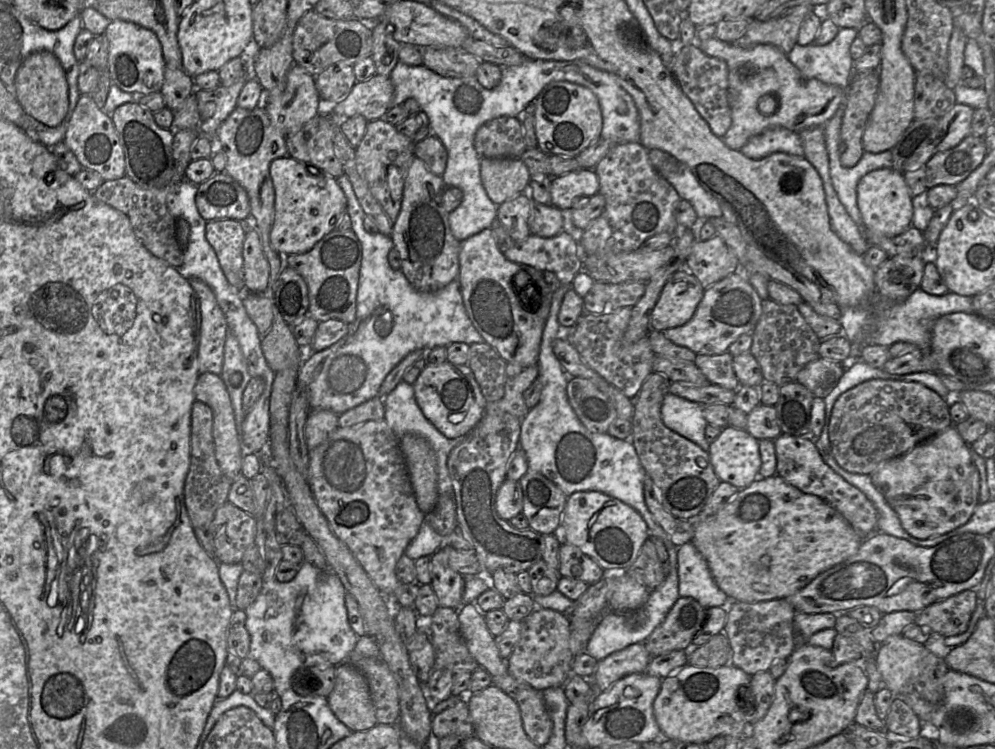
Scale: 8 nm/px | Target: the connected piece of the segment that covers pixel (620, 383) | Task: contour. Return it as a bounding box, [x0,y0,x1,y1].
[570,307,655,399]

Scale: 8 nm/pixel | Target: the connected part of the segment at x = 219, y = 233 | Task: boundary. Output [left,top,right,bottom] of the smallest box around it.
[205,220,247,292]

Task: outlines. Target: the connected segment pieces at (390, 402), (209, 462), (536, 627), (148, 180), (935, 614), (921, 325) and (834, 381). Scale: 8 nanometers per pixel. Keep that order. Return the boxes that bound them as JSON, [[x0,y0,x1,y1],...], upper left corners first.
[[384,380,464,494],[184,400,233,557],[507,608,574,690],[112,102,174,188],[915,589,977,637],[871,288,973,354],[796,357,845,398]]

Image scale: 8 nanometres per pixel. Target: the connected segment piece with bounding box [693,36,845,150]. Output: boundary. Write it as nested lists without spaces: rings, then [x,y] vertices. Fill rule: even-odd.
[[[714,37],[693,43],[706,55],[719,58],[728,67],[728,94],[731,125],[721,138],[733,150],[740,150],[748,139],[774,127],[799,133],[823,126],[843,104],[845,89],[805,77],[786,54],[771,44],[741,48]]]

